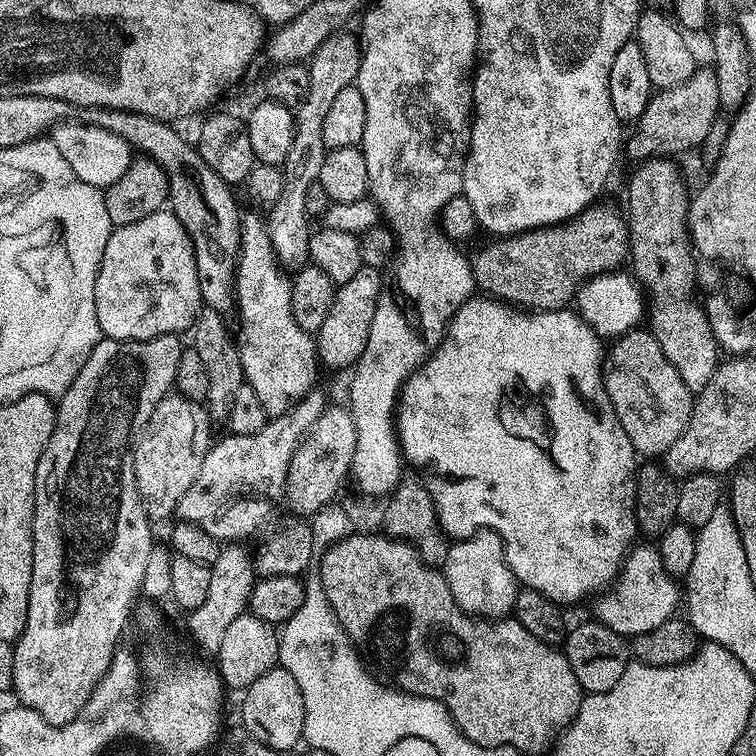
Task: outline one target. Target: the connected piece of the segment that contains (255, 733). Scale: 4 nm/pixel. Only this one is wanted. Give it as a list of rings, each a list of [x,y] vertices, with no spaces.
[[[279,666],[271,668],[258,682],[243,689],[244,701],[240,704],[240,716],[244,719],[242,728],[258,742],[272,747],[279,754],[285,754],[304,739],[304,719],[306,718],[306,702],[302,702],[302,689],[298,686],[298,678],[290,674],[290,670]]]

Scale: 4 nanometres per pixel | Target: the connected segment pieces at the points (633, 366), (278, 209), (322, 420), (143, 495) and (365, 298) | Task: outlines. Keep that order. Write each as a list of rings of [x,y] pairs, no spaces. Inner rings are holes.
[[[640,331],[626,332],[611,341],[612,348],[610,344],[602,365],[604,389],[610,398],[610,406],[614,406],[614,414],[622,422],[622,430],[626,430],[626,438],[630,438],[632,445],[642,450],[643,455],[644,452],[648,455],[645,457],[660,458],[667,453],[670,446],[674,446],[674,442],[678,442],[682,430],[686,430],[686,422],[690,422],[694,394],[686,386],[686,382],[678,378],[678,370],[670,366],[670,358],[666,358],[655,335],[651,331]]]
[[[333,34],[315,54],[308,64],[310,74],[310,90],[304,101],[294,110],[296,118],[296,130],[294,142],[290,146],[290,154],[286,154],[282,171],[284,174],[284,190],[278,199],[267,209],[266,223],[268,233],[271,236],[272,249],[276,251],[281,261],[294,266],[303,266],[309,263],[308,247],[313,229],[308,228],[310,217],[306,210],[306,190],[317,183],[322,174],[322,162],[324,161],[325,146],[322,142],[322,129],[326,114],[334,102],[334,97],[343,88],[349,87],[355,81],[360,65],[360,53],[362,44],[355,35],[340,36]]]
[[[325,407],[324,412],[314,422],[308,435],[300,441],[289,464],[287,483],[300,492],[300,508],[305,514],[326,508],[337,499],[336,491],[349,479],[356,445],[354,418],[347,407]]]
[[[169,394],[154,406],[150,422],[142,425],[142,431],[134,440],[134,474],[140,501],[153,521],[172,516],[179,500],[193,486],[203,459],[214,443],[212,423],[213,417],[201,401],[183,394]]]
[[[363,267],[350,278],[350,282],[339,285],[336,297],[330,306],[330,314],[326,314],[326,322],[314,334],[316,354],[321,365],[328,368],[351,369],[357,358],[366,350],[366,346],[373,339],[372,327],[377,323],[374,310],[378,306],[382,289],[380,289],[381,269]]]

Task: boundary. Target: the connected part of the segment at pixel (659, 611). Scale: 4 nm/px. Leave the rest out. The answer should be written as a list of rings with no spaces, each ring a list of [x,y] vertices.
[[[633,547],[620,570],[618,583],[603,597],[605,600],[600,604],[599,623],[625,638],[635,638],[662,626],[662,622],[677,615],[676,607],[679,604],[681,607],[682,588],[676,584],[679,584],[677,577],[666,570],[655,547]]]

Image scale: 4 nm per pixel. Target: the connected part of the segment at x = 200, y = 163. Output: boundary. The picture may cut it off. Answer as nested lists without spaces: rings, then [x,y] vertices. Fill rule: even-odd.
[[[90,108],[87,123],[102,130],[118,134],[137,153],[156,163],[168,179],[170,210],[182,222],[194,246],[194,266],[198,266],[198,290],[207,307],[217,310],[231,309],[236,286],[236,261],[240,255],[241,209],[236,209],[233,189],[200,156],[199,147],[187,144],[171,123],[155,120],[146,114],[126,109]]]

